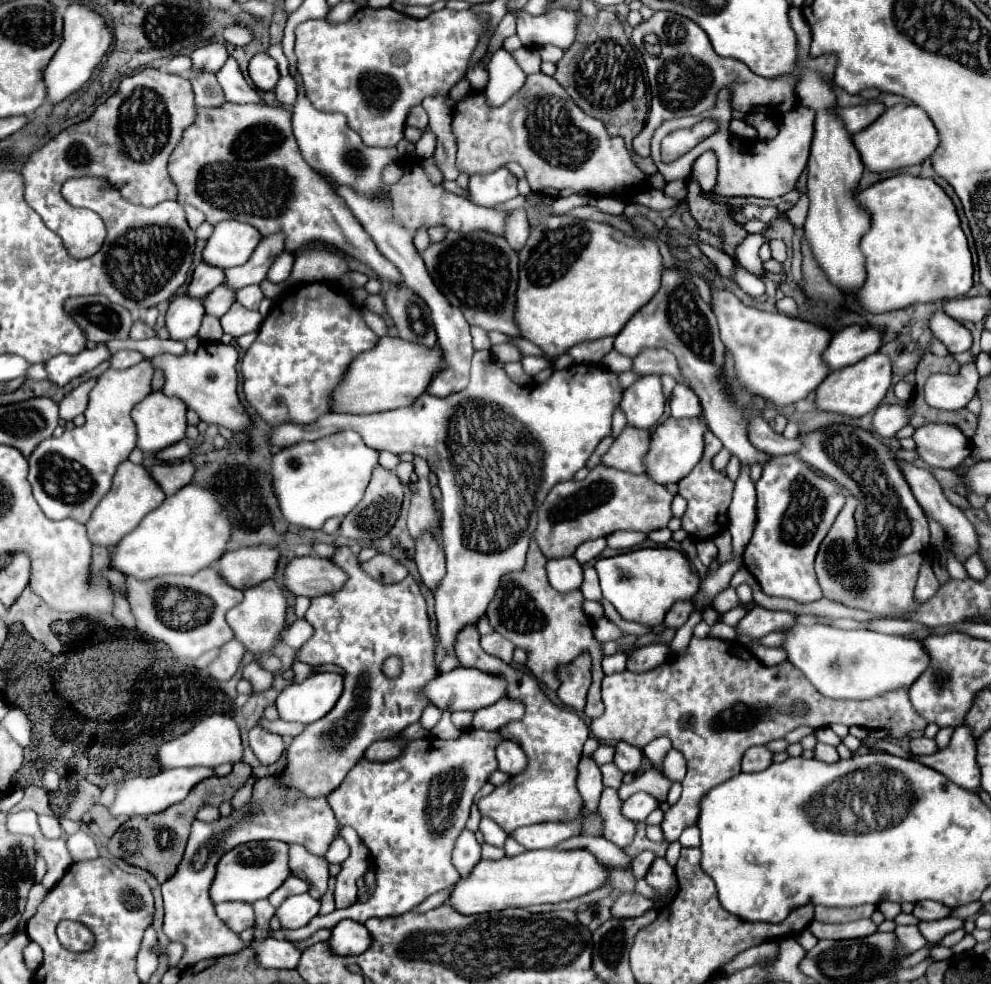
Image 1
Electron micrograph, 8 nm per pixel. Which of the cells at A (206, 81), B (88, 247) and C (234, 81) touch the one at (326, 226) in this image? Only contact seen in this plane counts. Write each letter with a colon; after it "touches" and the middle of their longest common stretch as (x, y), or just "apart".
A: touches (211, 105)
B: touches (172, 151)
C: touches (244, 103)

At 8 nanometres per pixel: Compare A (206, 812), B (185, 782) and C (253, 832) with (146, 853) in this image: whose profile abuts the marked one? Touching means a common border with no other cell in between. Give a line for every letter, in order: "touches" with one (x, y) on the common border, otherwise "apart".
A: touches (198, 810)
B: touches (173, 803)
C: touches (183, 852)

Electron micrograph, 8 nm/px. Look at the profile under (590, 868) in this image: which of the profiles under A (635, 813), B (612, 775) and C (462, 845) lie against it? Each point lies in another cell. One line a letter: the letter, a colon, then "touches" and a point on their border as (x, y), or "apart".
A: apart
B: apart
C: touches (472, 868)

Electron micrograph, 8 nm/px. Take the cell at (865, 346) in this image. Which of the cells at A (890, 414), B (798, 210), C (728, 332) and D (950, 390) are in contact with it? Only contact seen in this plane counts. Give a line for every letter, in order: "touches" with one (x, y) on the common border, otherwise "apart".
A: apart
B: apart
C: touches (822, 352)
D: apart

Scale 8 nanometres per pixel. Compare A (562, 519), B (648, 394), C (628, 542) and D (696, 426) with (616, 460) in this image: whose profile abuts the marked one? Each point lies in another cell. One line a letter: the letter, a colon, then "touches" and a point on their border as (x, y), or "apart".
A: touches (621, 469)
B: touches (638, 427)
C: apart
D: touches (645, 452)

